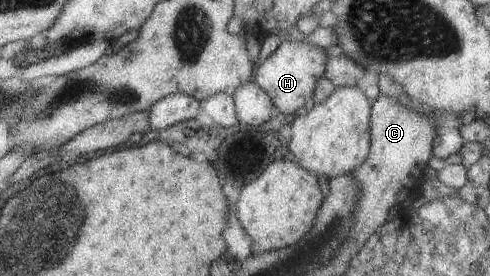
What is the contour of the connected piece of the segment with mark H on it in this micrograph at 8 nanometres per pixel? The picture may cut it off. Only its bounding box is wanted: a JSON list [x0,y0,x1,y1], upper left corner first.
[252,38,325,114]

